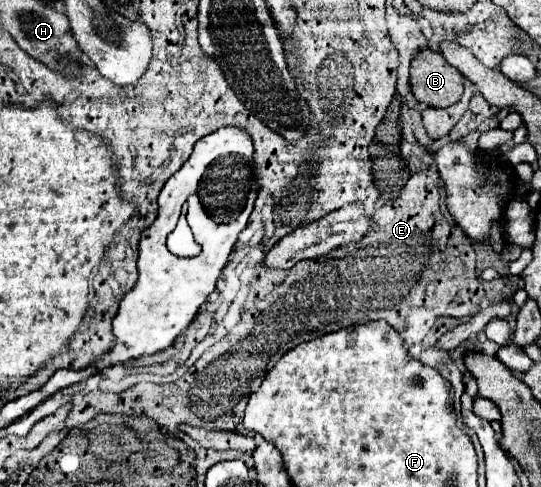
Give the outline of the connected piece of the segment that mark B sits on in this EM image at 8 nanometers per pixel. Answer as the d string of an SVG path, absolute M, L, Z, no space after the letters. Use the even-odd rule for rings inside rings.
M428 48L412 60L410 84L416 100L430 108L452 106L464 92L464 76L440 52Z

